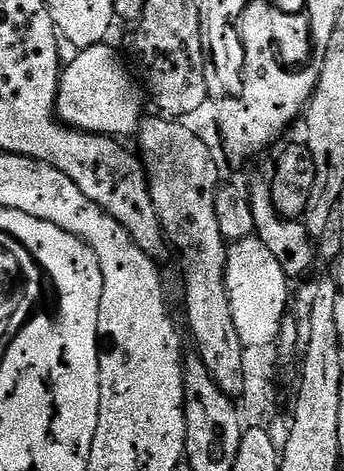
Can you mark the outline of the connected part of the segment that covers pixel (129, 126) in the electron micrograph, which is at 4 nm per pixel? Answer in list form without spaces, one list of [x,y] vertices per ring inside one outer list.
[[[107,45],[92,46],[79,50],[69,64],[61,70],[59,81],[59,93],[56,96],[56,116],[61,124],[68,128],[80,129],[87,133],[100,136],[123,137],[139,128],[142,121],[141,88],[131,73],[123,54],[121,55]]]

